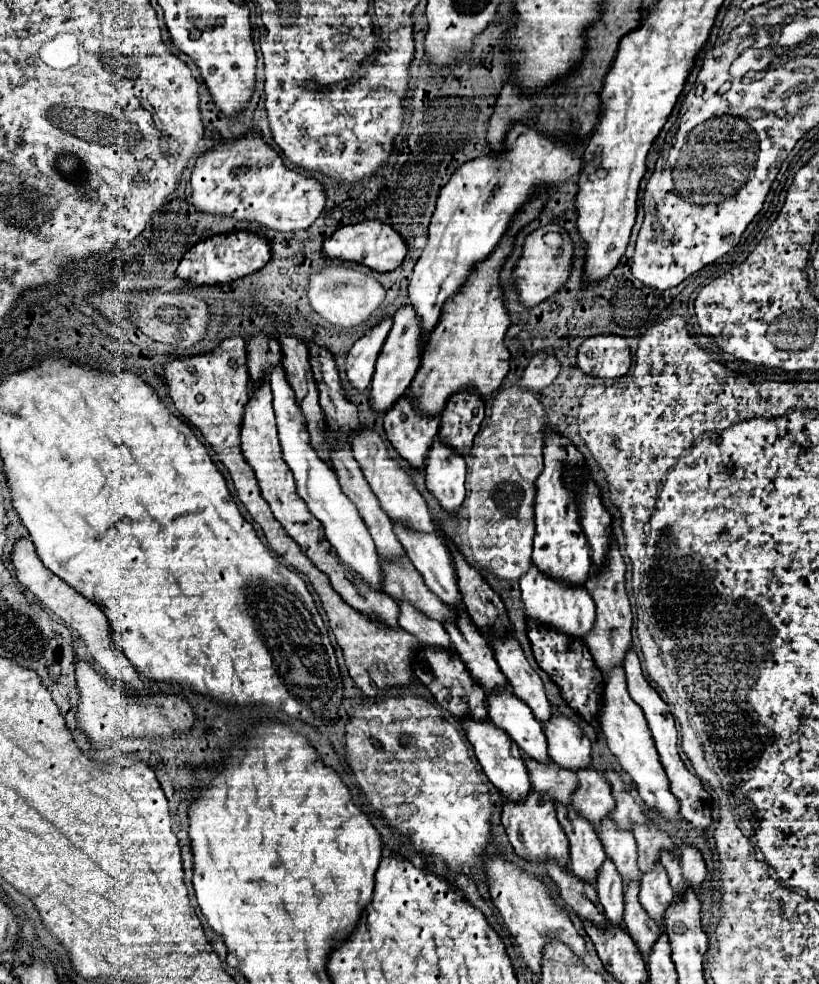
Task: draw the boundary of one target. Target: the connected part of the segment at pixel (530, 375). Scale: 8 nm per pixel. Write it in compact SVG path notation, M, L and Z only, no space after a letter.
M536 353L530 365L524 369L520 383L530 391L542 391L558 377L558 371L560 371L560 361L554 355Z

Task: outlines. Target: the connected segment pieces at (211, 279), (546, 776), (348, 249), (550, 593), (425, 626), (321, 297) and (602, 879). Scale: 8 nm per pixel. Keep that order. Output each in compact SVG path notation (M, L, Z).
M236 231L236 233L224 233L224 235L212 235L200 243L196 243L192 249L186 251L182 257L176 275L184 281L198 283L198 285L216 285L216 283L230 283L244 275L250 275L258 269L262 269L272 257L270 241L258 233L252 231Z
M524 755L524 763L528 769L530 785L534 791L552 797L552 801L562 801L570 805L570 795L576 789L576 773L570 769L562 769L554 761L540 763Z
M360 221L360 223L354 223L354 225L340 227L332 237L328 237L326 243L324 243L324 255L340 257L340 259L346 259L346 261L356 261L356 263L362 263L362 265L366 265L374 271L386 273L386 271L394 271L396 267L402 265L404 257L408 255L408 243L388 223Z
M530 565L530 569L520 577L520 589L522 589L522 601L526 605L526 617L536 619L544 625L550 625L574 637L584 637L592 629L596 619L596 609L584 585L568 585L548 575L544 577L544 573L538 571L536 565Z
M398 601L398 607L400 607L398 625L402 629L412 633L422 645L436 645L442 649L450 649L450 637L440 621L424 617L424 613L408 605L408 601Z
M330 265L318 273L312 273L308 279L308 299L316 313L320 313L326 321L342 327L356 327L366 321L384 301L386 291L384 287L370 275L362 275L362 271Z
M610 859L604 861L598 869L596 889L598 889L600 903L604 907L606 919L614 925L620 925L622 913L624 913L624 881Z

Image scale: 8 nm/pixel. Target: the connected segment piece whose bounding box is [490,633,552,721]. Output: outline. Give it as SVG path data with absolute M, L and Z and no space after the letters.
M512 633L508 637L492 637L490 643L496 655L498 667L506 675L508 685L512 685L512 691L532 709L538 721L548 721L548 709L552 707L546 699L542 679L526 661L524 651L520 649L520 643L512 637Z

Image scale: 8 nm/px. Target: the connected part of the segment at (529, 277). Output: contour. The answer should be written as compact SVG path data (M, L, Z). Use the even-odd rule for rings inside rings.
M546 225L542 229L534 231L532 235L528 235L526 243L524 243L524 253L522 253L522 257L520 257L520 261L514 269L514 281L516 281L516 289L520 293L522 305L526 305L526 307L538 305L538 303L546 301L548 297L552 297L556 291L560 291L566 285L568 277L570 277L572 257L574 257L574 243L560 225ZM550 232L558 232L562 235L564 240L562 247L552 249L542 241L542 237Z

